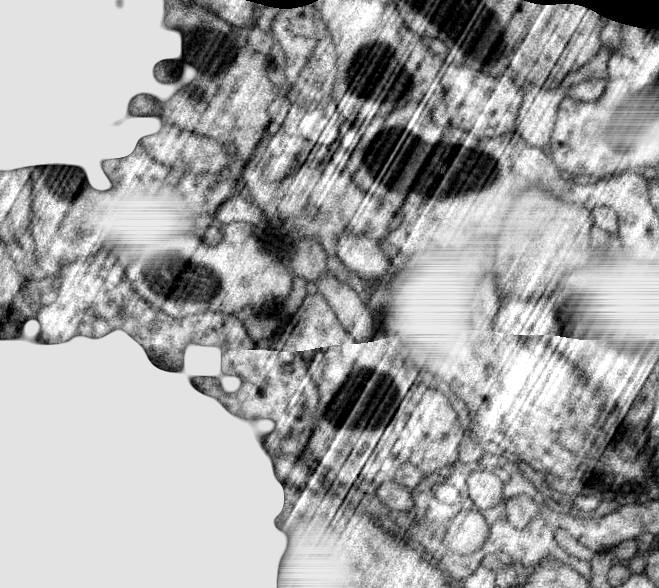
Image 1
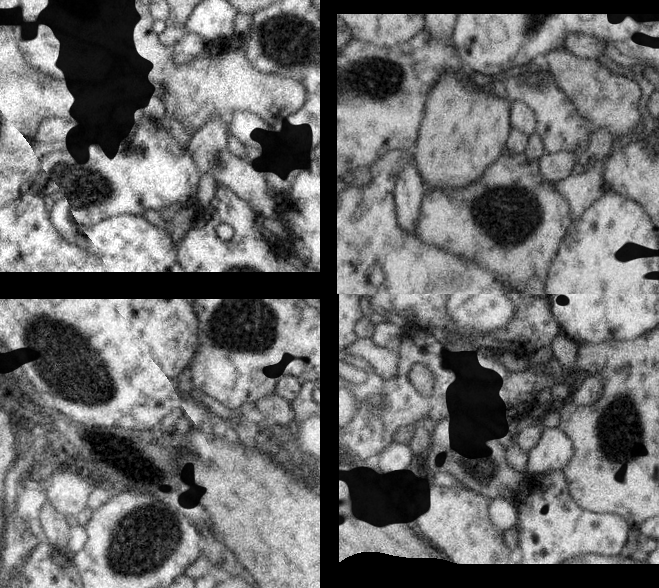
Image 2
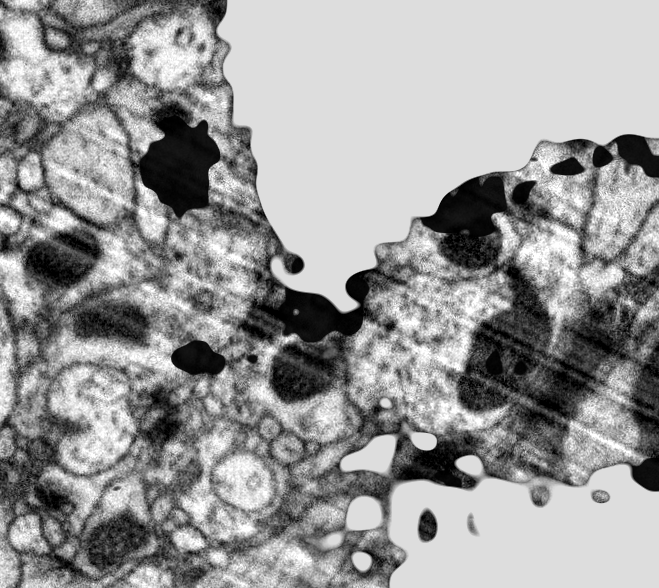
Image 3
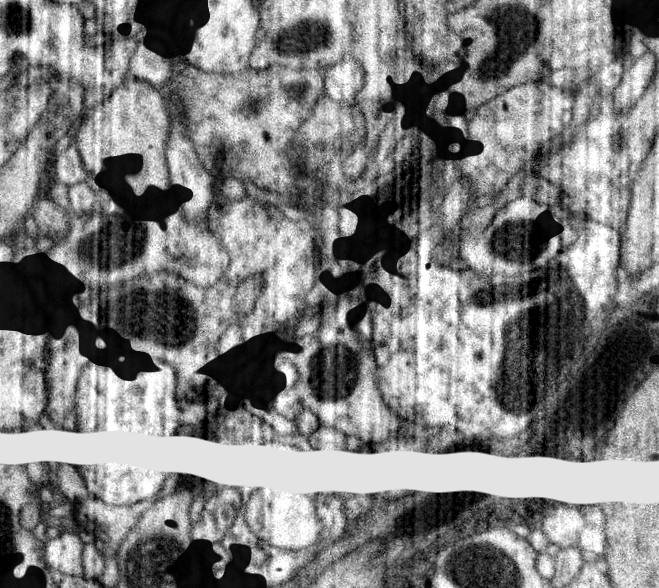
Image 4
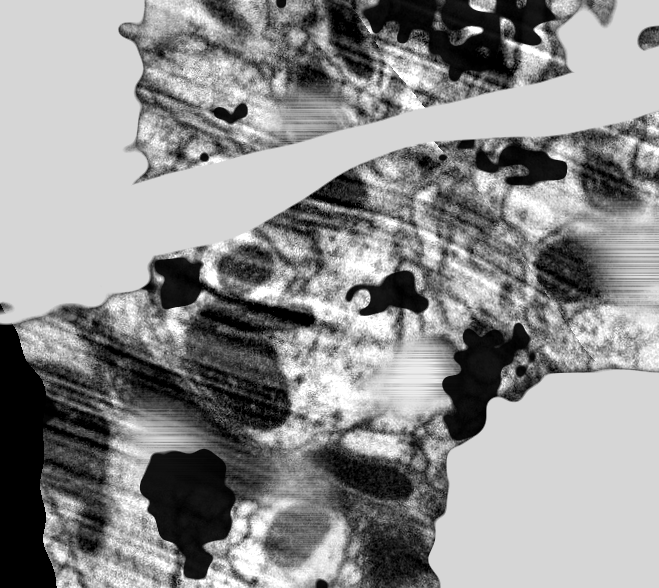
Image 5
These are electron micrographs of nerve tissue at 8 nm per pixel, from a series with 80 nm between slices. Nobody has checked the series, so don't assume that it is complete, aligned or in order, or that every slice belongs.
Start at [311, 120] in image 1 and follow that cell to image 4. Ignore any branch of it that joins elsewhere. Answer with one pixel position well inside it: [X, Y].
[340, 82]

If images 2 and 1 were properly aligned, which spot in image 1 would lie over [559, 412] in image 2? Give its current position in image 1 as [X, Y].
[650, 557]

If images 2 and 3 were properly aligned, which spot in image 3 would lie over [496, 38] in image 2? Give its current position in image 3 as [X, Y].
[53, 87]

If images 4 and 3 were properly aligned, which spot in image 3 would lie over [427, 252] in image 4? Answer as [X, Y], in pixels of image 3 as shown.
[387, 257]

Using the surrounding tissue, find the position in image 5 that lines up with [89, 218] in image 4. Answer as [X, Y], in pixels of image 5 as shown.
[646, 168]

